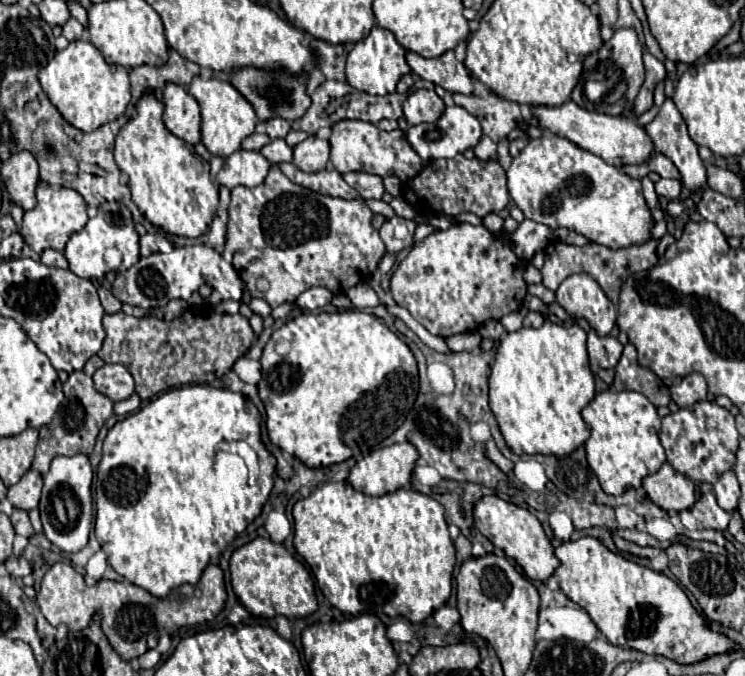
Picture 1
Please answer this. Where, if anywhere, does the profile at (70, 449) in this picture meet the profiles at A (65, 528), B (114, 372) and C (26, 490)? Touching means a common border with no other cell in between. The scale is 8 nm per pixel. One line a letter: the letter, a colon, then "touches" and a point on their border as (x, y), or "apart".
A: touches (64, 455)
B: touches (99, 391)
C: touches (37, 471)

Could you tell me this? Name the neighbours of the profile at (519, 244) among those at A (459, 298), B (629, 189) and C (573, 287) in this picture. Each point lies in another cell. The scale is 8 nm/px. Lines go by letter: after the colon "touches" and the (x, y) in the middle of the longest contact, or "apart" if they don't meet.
A: touches (514, 252)
B: touches (539, 222)
C: apart

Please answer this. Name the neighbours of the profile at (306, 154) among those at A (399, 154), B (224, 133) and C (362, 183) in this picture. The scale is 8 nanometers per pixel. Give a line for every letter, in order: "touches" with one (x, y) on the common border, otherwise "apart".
A: touches (330, 151)
B: apart
C: apart

